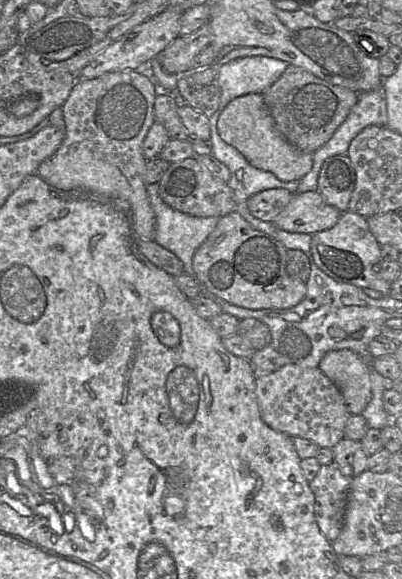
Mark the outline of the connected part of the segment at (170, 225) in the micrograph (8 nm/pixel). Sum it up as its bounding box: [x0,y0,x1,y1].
[147,183,221,276]

